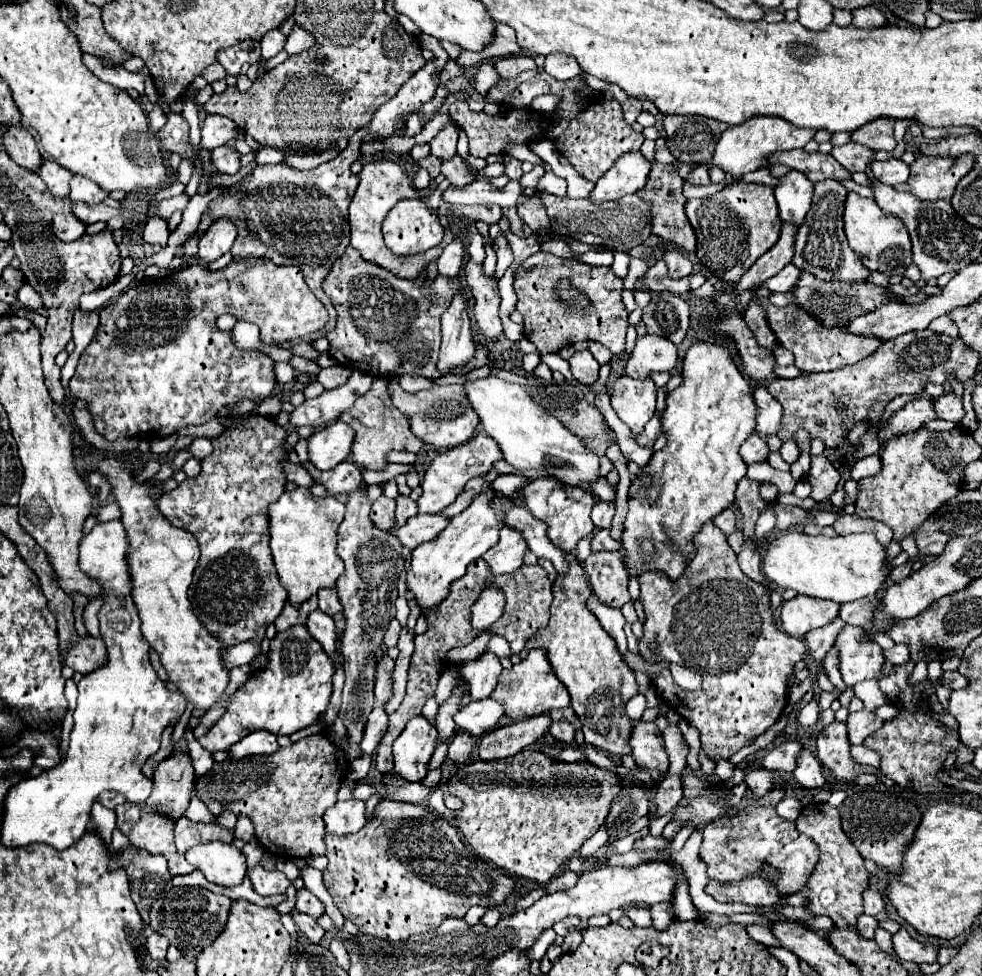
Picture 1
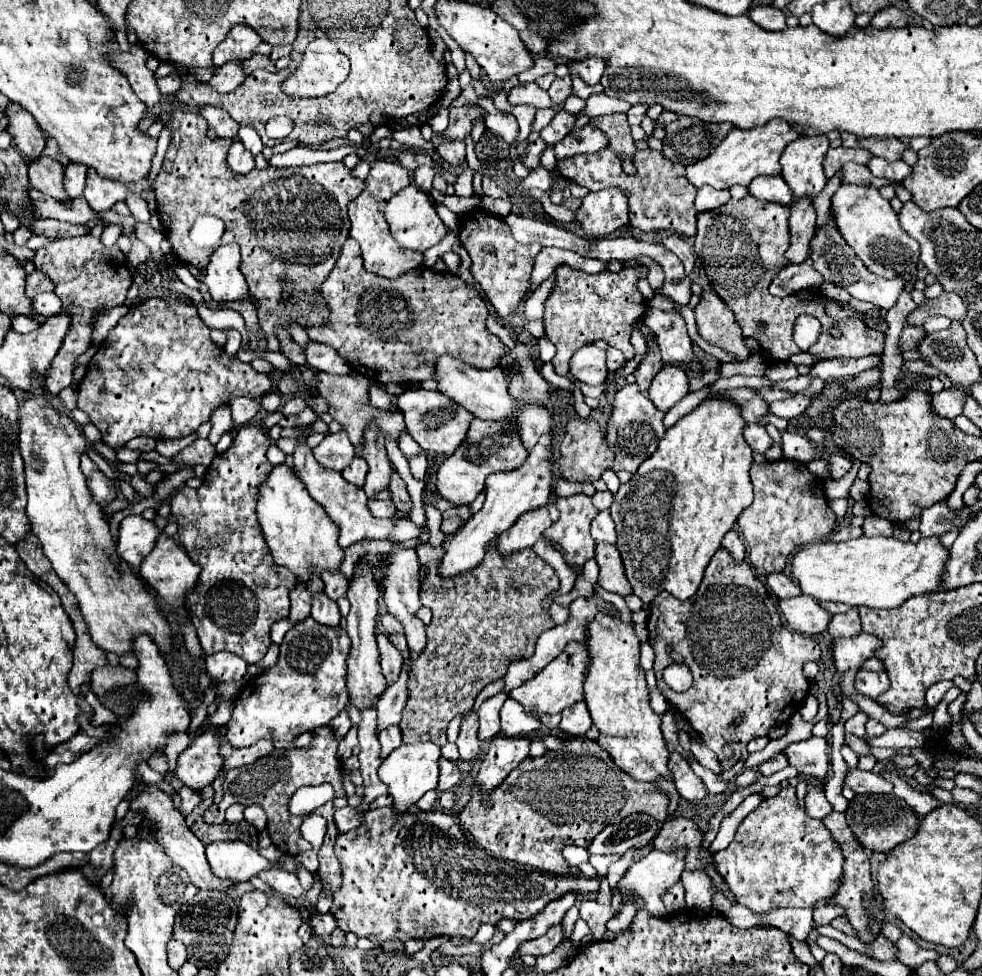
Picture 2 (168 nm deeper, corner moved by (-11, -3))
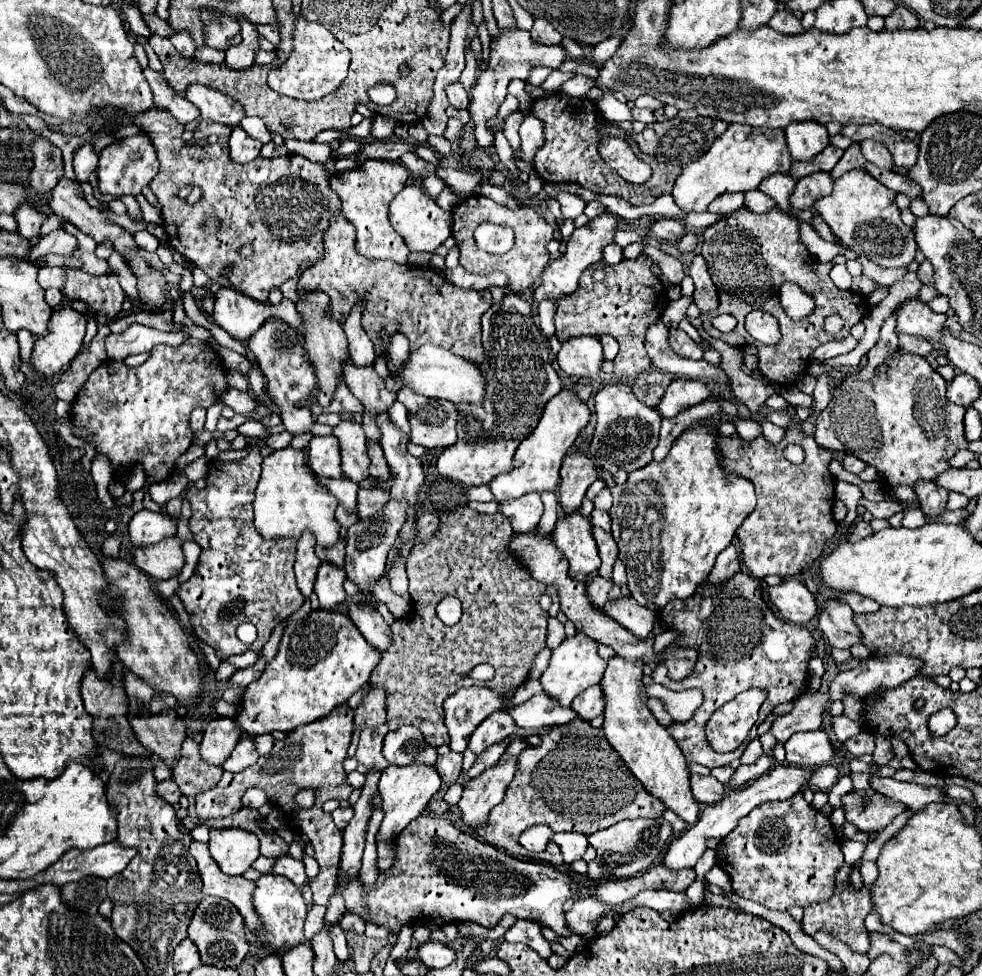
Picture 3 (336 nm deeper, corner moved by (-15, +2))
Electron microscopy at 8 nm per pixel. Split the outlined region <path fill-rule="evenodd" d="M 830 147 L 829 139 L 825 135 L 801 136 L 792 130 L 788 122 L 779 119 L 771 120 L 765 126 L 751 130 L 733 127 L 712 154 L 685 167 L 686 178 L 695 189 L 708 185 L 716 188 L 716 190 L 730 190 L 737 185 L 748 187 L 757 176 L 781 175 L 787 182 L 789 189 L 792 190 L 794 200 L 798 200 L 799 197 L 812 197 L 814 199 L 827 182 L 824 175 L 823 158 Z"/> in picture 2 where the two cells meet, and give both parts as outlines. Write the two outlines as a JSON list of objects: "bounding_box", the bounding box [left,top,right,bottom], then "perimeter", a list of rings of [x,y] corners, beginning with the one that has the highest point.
[{"bounding_box":[685,119,800,190],"perimeter":[[[779,119],[751,130],[733,127],[712,154],[685,167],[688,183],[695,189],[708,185],[716,190],[730,190],[737,185],[748,187],[757,176],[781,175],[780,157],[786,146],[800,135],[788,122]]]},{"bounding_box":[780,135,831,199],"perimeter":[[[825,135],[799,136],[790,142],[780,157],[781,176],[792,190],[793,199],[812,197],[823,190],[827,182],[823,158],[831,144]]]}]

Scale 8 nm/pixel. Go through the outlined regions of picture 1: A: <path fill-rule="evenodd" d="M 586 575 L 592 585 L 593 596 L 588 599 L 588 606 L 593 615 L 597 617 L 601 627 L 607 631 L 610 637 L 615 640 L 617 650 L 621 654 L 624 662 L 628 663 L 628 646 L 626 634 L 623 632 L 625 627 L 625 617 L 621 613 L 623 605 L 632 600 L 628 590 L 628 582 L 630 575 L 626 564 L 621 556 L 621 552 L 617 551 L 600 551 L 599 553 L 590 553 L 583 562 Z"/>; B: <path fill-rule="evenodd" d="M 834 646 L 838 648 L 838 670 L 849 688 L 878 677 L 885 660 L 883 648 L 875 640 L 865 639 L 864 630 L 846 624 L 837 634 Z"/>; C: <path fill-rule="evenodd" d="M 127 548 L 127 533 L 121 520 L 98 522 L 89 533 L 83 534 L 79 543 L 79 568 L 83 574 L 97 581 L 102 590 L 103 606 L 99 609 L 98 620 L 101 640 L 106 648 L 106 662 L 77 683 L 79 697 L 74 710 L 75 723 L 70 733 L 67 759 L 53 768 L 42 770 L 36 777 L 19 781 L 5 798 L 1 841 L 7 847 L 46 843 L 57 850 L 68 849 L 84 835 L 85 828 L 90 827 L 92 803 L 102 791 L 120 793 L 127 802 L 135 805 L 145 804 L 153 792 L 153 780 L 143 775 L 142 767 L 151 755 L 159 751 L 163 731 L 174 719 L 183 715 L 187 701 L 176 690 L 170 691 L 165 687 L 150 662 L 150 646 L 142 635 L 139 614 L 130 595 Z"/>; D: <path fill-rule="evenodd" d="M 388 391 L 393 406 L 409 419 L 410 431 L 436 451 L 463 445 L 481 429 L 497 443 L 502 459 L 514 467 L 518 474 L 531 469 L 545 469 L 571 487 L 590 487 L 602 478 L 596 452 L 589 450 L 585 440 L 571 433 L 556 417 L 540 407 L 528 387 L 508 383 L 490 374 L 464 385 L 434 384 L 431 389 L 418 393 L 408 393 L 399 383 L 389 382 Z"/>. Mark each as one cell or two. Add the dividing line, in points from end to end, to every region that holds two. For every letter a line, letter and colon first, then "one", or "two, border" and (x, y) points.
A: two, border (593, 595), (602, 603), (619, 609)
B: one
C: one
D: two, border (464, 385), (465, 396), (476, 413), (480, 428)

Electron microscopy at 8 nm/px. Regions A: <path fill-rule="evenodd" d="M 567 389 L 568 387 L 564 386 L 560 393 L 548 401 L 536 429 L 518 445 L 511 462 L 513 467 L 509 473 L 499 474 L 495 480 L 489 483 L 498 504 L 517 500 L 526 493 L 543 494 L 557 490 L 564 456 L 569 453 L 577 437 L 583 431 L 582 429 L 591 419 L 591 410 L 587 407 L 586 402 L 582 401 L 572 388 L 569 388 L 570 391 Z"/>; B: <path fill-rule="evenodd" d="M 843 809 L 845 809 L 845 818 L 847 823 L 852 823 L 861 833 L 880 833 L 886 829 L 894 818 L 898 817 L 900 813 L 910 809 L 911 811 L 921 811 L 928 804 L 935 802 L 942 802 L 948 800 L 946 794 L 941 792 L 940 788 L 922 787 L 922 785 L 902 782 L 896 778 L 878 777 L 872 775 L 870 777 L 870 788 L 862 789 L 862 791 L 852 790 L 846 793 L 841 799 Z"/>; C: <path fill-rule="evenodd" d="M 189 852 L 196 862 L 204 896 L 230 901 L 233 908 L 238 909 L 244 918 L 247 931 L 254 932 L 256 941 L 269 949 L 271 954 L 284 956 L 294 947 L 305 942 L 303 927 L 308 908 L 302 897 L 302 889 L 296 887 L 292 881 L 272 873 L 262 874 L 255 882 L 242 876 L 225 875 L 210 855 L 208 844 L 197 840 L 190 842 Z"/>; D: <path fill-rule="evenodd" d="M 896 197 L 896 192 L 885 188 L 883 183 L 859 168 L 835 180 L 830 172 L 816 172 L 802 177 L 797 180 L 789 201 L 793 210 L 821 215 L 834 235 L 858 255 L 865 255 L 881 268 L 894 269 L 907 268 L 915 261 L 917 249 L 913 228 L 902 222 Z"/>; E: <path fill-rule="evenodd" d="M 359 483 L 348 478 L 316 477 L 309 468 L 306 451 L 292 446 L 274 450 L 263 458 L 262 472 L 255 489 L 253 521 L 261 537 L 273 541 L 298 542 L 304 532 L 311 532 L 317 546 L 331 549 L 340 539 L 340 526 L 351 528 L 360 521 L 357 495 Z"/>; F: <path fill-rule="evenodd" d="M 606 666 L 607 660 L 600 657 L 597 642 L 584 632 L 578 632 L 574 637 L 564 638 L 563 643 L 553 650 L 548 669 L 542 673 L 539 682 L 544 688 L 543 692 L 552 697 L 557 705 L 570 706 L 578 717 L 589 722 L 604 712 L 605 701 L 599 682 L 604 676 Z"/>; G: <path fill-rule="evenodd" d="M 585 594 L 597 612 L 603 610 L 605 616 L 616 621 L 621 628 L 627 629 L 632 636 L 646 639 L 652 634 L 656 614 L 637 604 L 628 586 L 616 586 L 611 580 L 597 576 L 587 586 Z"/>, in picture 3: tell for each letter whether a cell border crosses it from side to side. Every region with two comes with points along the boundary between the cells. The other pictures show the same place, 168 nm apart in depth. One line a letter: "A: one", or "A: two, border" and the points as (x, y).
A: one
B: two, border (870, 788), (874, 788), (892, 799), (898, 800), (906, 807)
C: two, border (255, 882), (251, 892), (251, 903), (260, 927), (254, 932)
D: two, border (833, 180), (831, 191), (822, 196), (813, 205), (813, 211)
E: two, border (319, 479), (319, 483), (336, 499), (334, 515), (340, 525)
F: two, border (598, 684), (588, 686), (571, 701), (570, 705)
G: two, border (631, 596), (624, 596), (609, 601), (603, 609)

